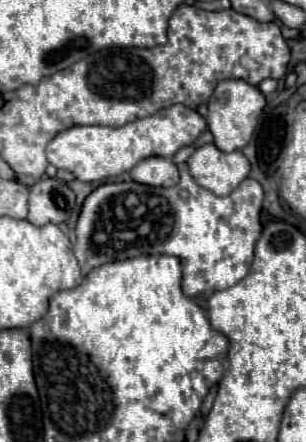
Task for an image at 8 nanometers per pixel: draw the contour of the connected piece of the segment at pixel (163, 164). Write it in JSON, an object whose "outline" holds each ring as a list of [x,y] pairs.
{"outline":[[[158,156],[140,160],[130,170],[130,178],[146,186],[176,186],[176,182],[180,180],[176,164],[168,158],[158,158]]]}

